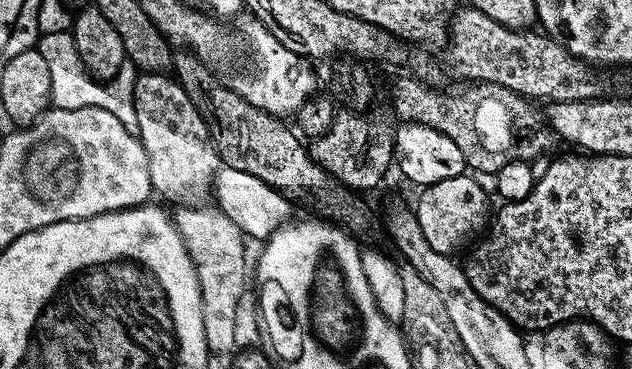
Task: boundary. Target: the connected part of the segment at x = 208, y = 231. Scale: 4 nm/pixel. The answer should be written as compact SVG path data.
M182 206L173 213L172 219L196 266L202 295L204 338L211 353L233 353L234 339L238 336L238 299L246 288L244 235L217 206Z

